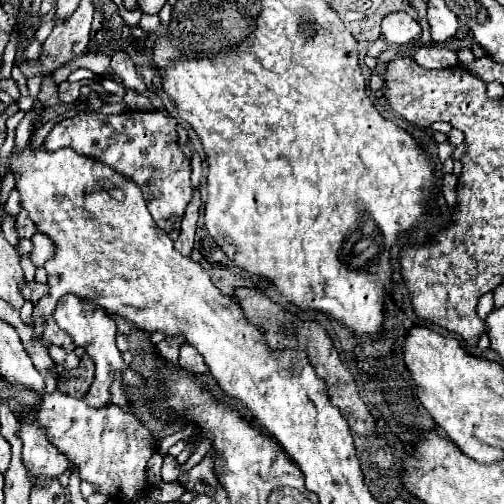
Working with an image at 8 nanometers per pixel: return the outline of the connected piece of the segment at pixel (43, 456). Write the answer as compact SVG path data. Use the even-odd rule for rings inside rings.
M36 411L22 412L22 416L18 416L18 424L20 424L18 436L24 444L22 458L30 478L34 480L34 488L42 488L40 476L48 476L54 480L68 470L70 462L48 440L46 428L42 428L42 424L36 418L38 418Z

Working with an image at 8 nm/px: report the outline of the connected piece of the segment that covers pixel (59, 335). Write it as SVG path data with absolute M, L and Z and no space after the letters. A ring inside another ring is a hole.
M48 318L48 320L46 320L46 330L44 330L42 340L44 340L46 344L54 344L54 346L60 346L60 348L64 348L64 350L74 350L74 348L76 348L76 346L72 344L72 338L56 324L54 318Z

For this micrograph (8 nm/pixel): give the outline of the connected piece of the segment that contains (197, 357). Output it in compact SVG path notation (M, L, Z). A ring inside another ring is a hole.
M188 344L180 346L180 360L178 360L178 364L182 364L182 368L192 372L192 374L204 374L206 372L206 364L202 360L202 354L196 348L190 348Z

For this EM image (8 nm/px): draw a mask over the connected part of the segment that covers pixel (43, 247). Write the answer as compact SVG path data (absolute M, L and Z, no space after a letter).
M36 232L36 234L32 236L32 244L34 244L34 250L30 252L30 260L32 260L32 264L34 264L36 268L38 268L38 266L44 266L46 260L54 258L54 254L56 254L56 244L54 244L46 234Z

